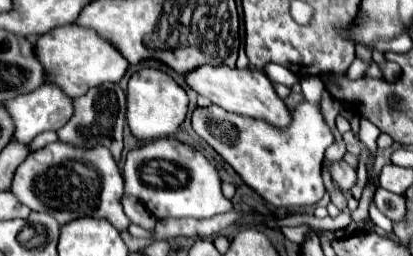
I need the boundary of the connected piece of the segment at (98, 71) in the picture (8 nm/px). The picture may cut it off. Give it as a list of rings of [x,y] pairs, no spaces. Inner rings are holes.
[[[63,25],[55,27],[49,33],[41,35],[33,47],[35,57],[43,65],[45,71],[45,85],[57,85],[67,97],[79,97],[85,95],[89,87],[95,87],[99,83],[117,83],[125,71],[127,61],[119,55],[115,47],[111,47],[109,41],[101,39],[93,29],[77,27],[77,25]]]

